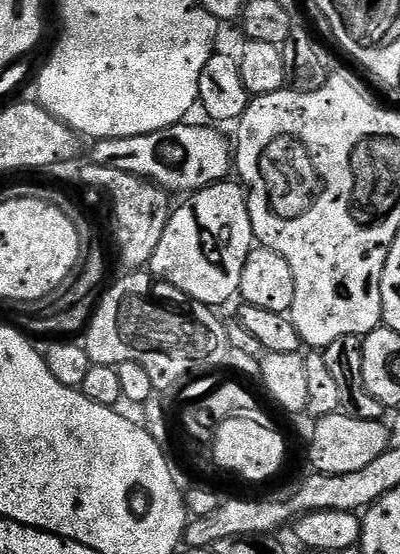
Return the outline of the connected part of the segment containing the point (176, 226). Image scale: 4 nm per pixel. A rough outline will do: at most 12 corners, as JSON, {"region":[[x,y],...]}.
{"region":[[240,181],[170,213],[147,270],[194,302],[240,295],[255,249]]}

